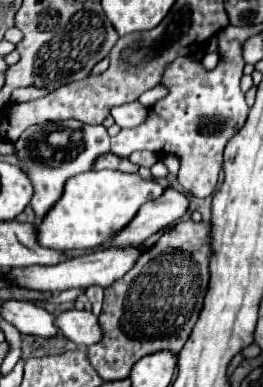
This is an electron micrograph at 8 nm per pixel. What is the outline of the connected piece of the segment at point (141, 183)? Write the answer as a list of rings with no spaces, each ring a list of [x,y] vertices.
[[[90,170],[86,174],[78,174],[66,182],[66,190],[58,200],[58,206],[46,214],[46,218],[38,224],[38,238],[42,244],[52,250],[92,250],[92,248],[108,248],[114,236],[126,228],[140,206],[158,198],[164,188],[148,178],[140,178],[140,174],[124,174],[110,170]]]

